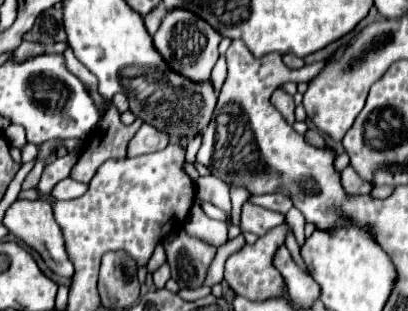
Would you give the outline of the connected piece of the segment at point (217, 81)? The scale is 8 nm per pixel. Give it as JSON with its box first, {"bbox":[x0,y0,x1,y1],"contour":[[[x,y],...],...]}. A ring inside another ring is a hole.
{"bbox":[211,56,227,90],"contour":[[[219,56],[217,64],[215,64],[213,72],[211,72],[211,82],[215,84],[215,90],[219,90],[219,88],[221,88],[221,84],[223,84],[223,80],[225,80],[225,76],[227,76],[227,64],[225,64],[225,56]]]}

